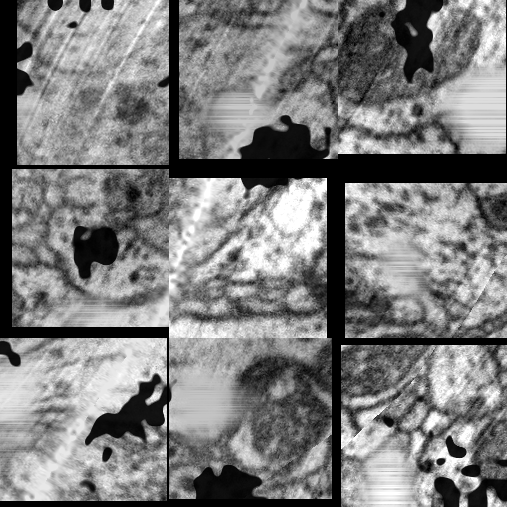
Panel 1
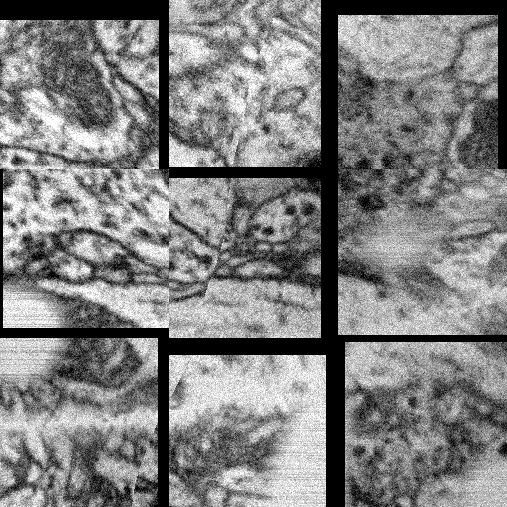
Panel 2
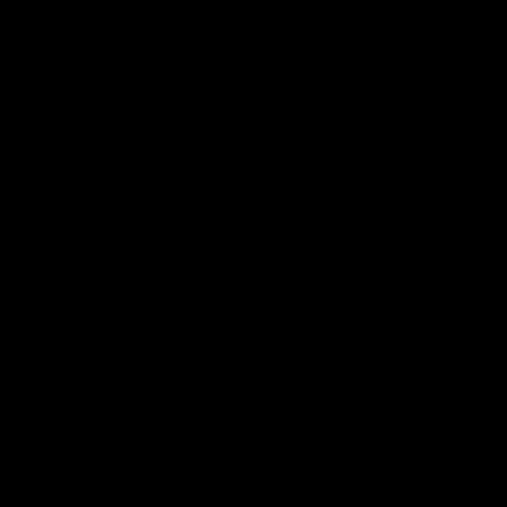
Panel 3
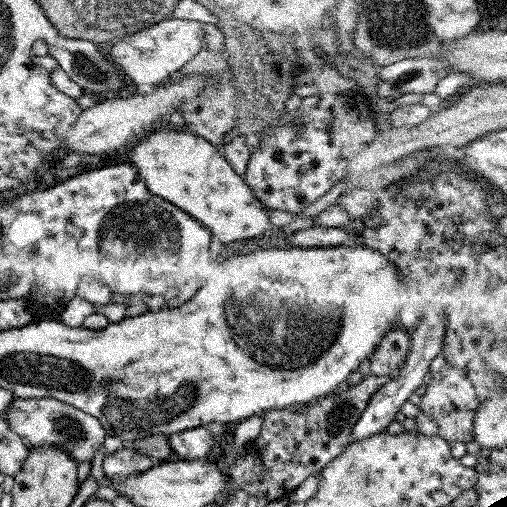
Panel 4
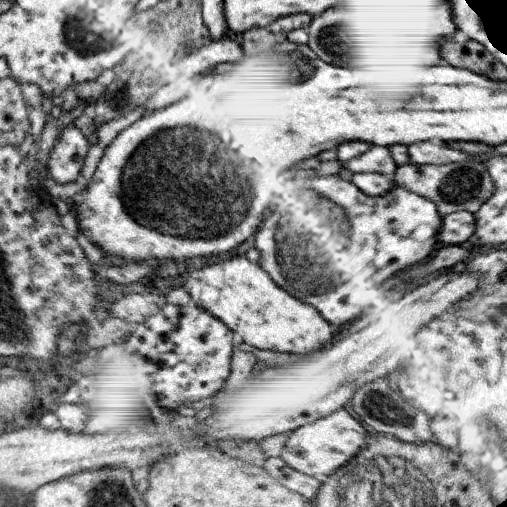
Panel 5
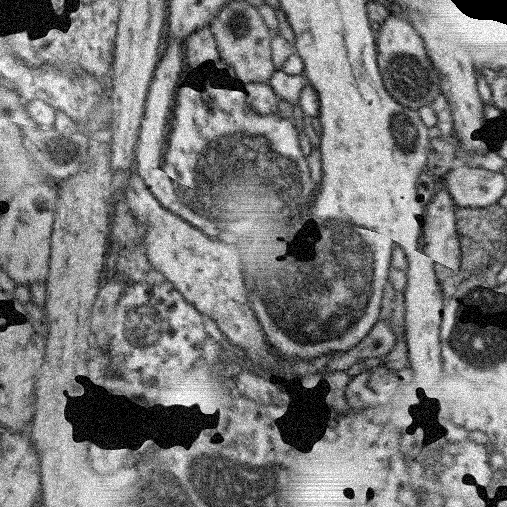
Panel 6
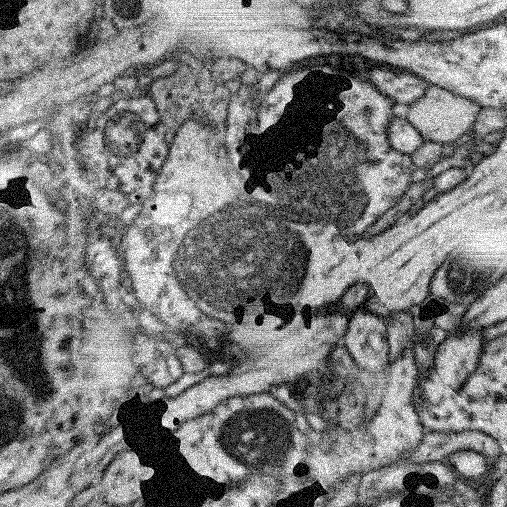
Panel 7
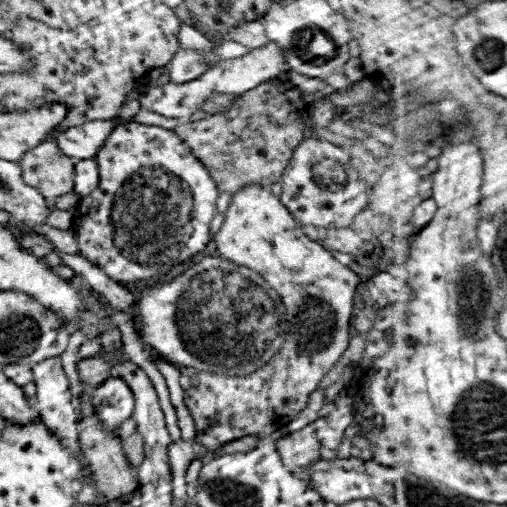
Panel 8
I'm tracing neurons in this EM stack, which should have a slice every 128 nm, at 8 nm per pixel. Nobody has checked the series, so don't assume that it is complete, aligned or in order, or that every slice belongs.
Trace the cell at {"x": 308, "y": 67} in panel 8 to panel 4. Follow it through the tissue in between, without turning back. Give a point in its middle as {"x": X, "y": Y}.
{"x": 150, "y": 56}

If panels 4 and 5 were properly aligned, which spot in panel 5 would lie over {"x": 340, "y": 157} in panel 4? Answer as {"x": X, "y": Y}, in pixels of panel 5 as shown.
{"x": 139, "y": 355}

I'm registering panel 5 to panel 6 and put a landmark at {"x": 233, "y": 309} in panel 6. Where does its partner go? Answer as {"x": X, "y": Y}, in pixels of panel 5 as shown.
{"x": 185, "y": 272}

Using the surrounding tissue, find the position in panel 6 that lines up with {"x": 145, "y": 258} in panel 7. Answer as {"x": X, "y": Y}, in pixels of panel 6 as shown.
{"x": 267, "y": 356}

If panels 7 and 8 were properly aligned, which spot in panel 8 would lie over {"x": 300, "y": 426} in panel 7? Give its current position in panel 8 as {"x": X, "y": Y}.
{"x": 187, "y": 485}

